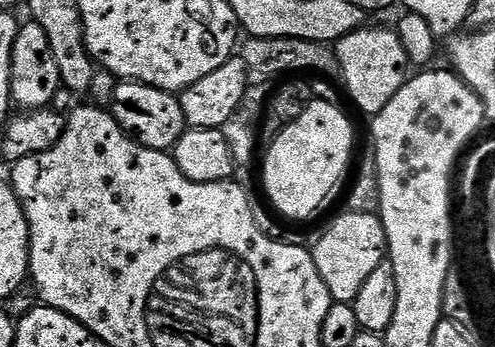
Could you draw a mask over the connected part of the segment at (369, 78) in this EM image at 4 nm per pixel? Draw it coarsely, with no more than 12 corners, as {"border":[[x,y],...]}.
{"border":[[394,29],[333,46],[356,108],[380,114],[409,77]]}

